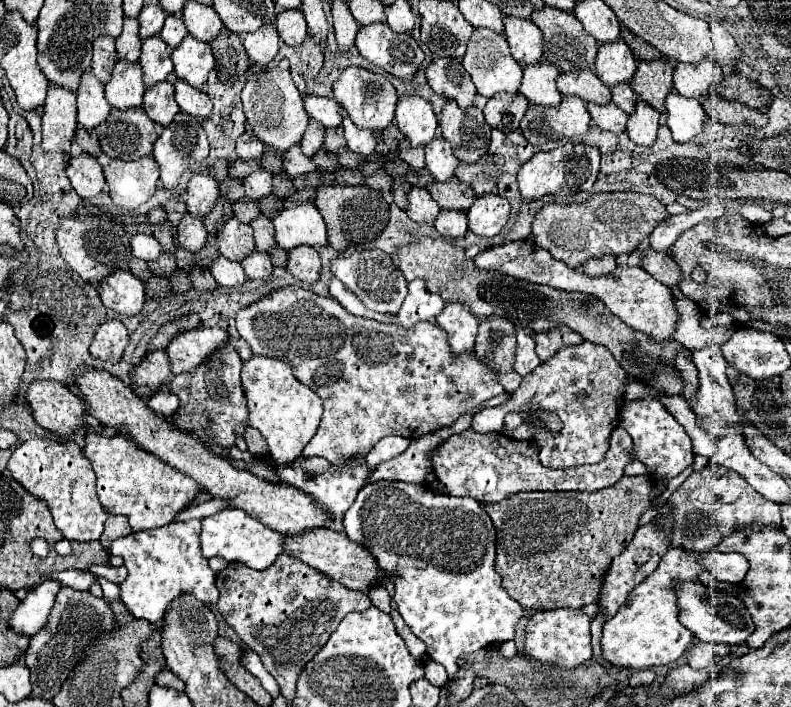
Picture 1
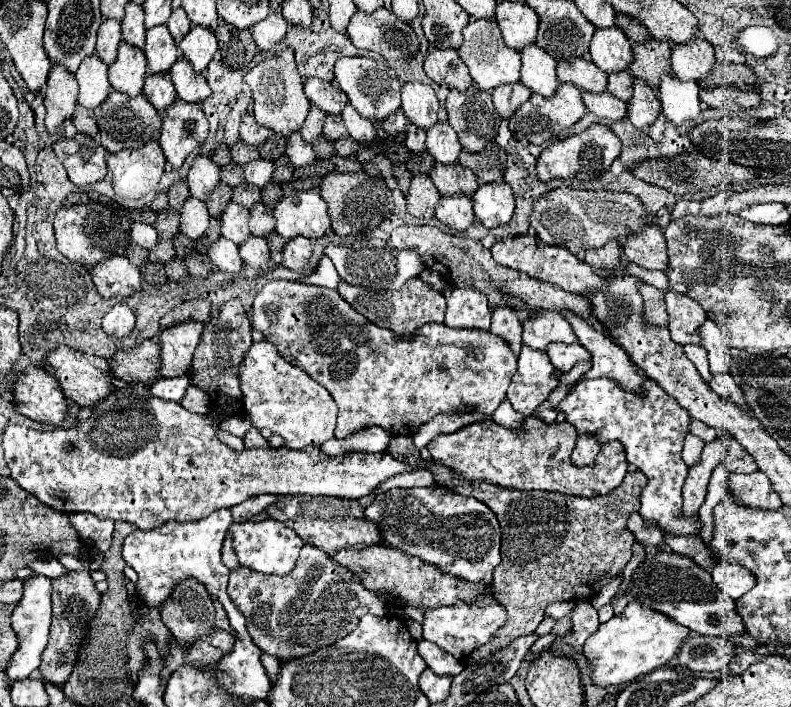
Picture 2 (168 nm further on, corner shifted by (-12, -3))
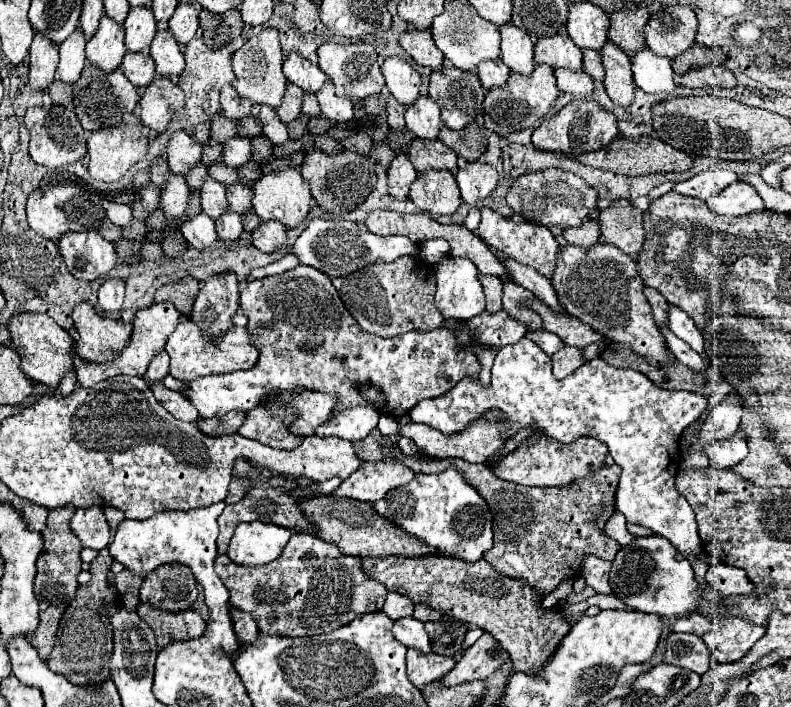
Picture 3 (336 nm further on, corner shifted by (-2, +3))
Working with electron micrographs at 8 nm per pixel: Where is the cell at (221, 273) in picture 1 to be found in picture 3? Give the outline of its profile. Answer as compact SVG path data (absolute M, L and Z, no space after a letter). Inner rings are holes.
M199 212L195 218L183 220L179 224L179 230L185 236L185 240L197 250L203 250L203 248L207 248L209 244L213 244L217 240L215 224L205 212Z

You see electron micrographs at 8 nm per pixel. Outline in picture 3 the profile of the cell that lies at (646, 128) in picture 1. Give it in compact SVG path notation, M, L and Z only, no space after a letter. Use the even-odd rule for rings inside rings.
M607 42L601 48L601 60L605 68L605 90L609 98L619 106L629 106L633 100L633 72L629 56L613 42Z

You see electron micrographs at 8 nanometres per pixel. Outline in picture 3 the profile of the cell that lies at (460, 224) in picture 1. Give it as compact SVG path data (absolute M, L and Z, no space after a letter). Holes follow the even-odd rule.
M427 170L417 174L409 188L411 202L431 214L453 214L461 204L461 194L449 170Z

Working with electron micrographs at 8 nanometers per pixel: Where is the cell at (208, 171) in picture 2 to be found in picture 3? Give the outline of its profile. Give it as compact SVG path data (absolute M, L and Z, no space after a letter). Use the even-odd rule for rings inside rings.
M173 132L167 144L167 162L171 172L187 174L201 160L201 144L187 132Z

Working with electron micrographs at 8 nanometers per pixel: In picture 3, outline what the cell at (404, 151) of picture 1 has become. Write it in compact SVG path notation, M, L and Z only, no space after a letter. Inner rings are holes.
M387 96L387 122L393 130L401 130L405 128L405 106L399 104L393 96Z

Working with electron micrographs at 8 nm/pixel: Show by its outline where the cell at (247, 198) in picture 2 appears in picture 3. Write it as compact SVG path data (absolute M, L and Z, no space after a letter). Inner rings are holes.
M215 162L209 166L209 176L215 178L217 182L229 186L229 184L235 184L239 178L237 178L237 170L235 168L227 168L223 162Z

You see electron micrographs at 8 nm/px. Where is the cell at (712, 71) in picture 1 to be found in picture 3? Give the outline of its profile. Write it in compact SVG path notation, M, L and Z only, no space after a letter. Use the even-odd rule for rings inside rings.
M667 4L659 12L653 12L647 26L645 26L645 44L659 56L675 58L683 54L693 42L697 34L697 18L691 6L679 6L679 4Z

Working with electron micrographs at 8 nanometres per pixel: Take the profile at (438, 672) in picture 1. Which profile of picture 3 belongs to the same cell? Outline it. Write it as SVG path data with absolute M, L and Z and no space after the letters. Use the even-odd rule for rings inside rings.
M413 616L397 620L393 624L393 636L407 648L415 648L419 652L431 652L431 642L429 642L425 624L415 620Z

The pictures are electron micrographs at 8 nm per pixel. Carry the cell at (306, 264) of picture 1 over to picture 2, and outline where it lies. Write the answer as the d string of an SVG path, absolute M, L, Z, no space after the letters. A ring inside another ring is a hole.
M299 236L299 238L285 244L283 266L289 270L295 270L295 272L301 272L309 266L311 256L313 256L313 244L307 238Z

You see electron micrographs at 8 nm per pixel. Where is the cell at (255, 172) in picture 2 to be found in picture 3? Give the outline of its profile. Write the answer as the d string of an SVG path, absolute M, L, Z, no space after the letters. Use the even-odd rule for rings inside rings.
M233 136L223 144L223 162L231 168L239 168L251 158L251 142L249 138Z

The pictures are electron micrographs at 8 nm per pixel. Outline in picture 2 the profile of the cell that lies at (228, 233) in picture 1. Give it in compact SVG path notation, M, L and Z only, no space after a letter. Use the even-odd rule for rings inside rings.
M229 202L229 206L225 208L225 212L221 216L221 234L225 238L229 238L231 242L235 242L237 246L241 242L245 242L245 238L251 236L249 210L235 202Z

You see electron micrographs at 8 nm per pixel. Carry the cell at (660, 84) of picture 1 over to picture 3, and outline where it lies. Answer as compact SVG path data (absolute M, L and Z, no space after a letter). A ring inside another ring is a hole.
M645 4L641 6L625 6L609 16L609 40L615 42L627 56L633 56L641 48L645 48L643 28L649 20L649 10Z

